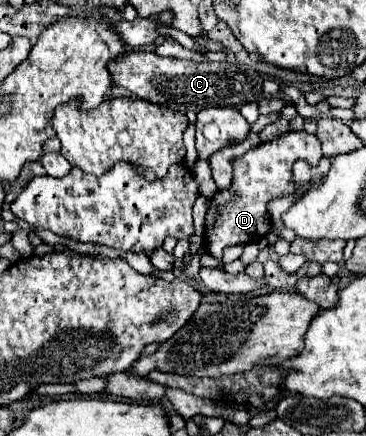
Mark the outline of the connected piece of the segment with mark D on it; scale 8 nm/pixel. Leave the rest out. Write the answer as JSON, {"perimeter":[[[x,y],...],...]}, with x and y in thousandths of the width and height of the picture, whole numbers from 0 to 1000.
{"perimeter":[[[787,303],[765,317],[749,317],[738,326],[716,326],[689,349],[672,349],[667,358],[650,358],[634,367],[639,381],[639,408],[623,436],[590,440],[590,450],[574,459],[574,477],[563,491],[563,564],[579,587],[596,596],[607,592],[607,573],[617,564],[639,560],[672,560],[672,555],[705,555],[716,541],[727,541],[743,523],[738,491],[727,482],[727,468],[749,454],[798,445],[803,417],[798,417],[798,376],[831,362],[863,381],[880,362],[874,326],[858,317],[858,307],[836,303]]]}

